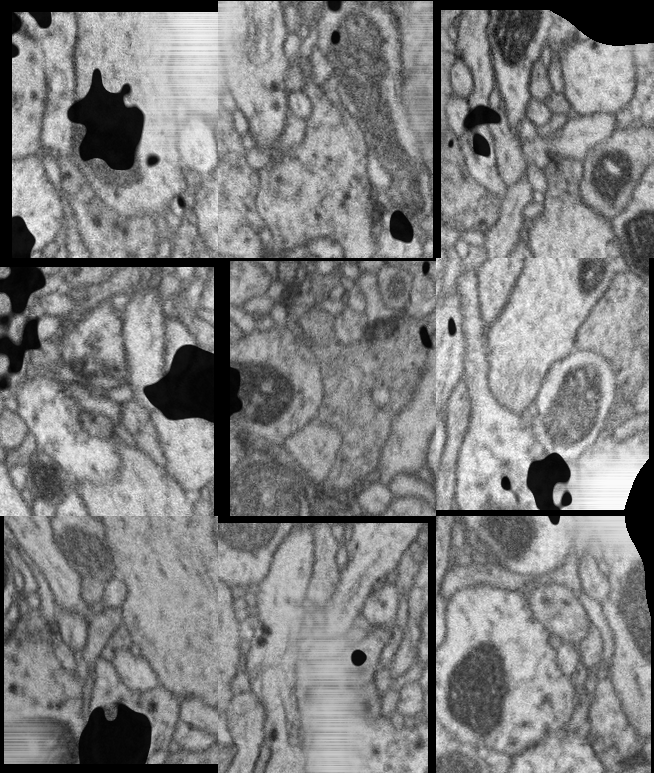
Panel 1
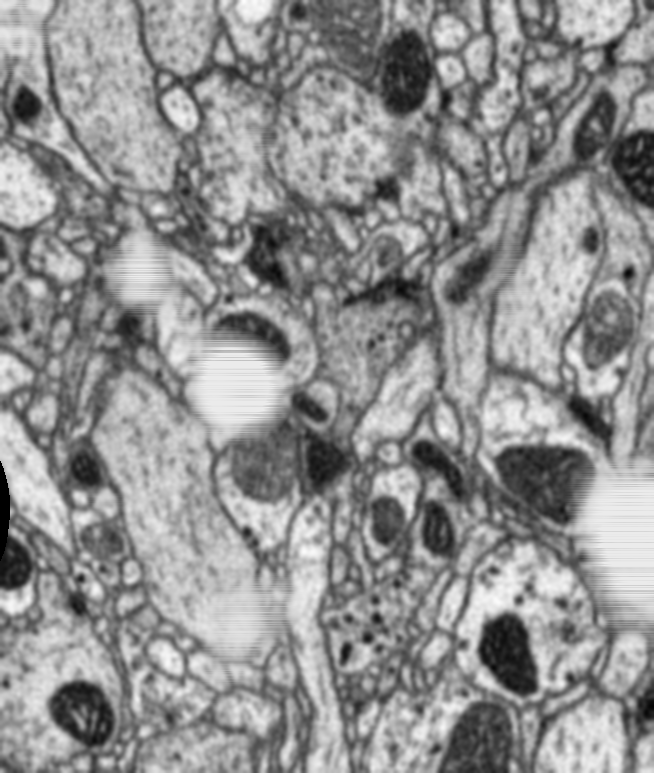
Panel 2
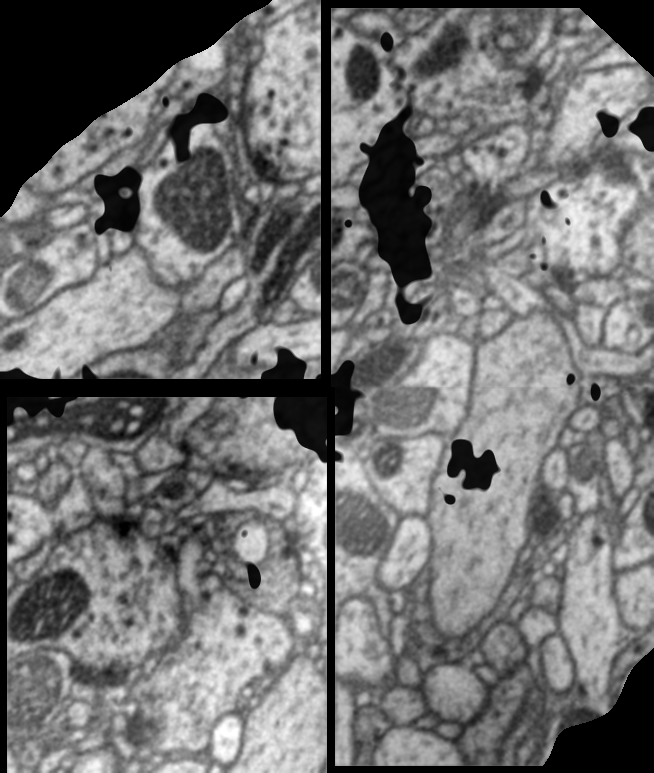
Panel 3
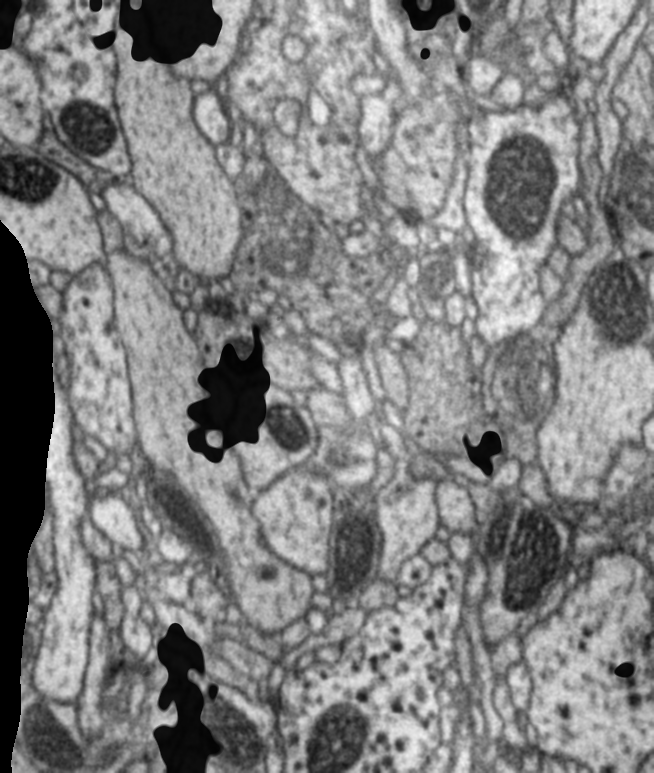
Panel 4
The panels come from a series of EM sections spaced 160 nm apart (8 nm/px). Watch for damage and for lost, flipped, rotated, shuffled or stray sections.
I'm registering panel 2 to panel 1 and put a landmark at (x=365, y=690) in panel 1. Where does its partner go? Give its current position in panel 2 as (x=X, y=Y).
(x=398, y=633)

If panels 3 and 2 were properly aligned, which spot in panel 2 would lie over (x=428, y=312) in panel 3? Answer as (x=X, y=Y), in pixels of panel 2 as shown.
(x=308, y=557)

